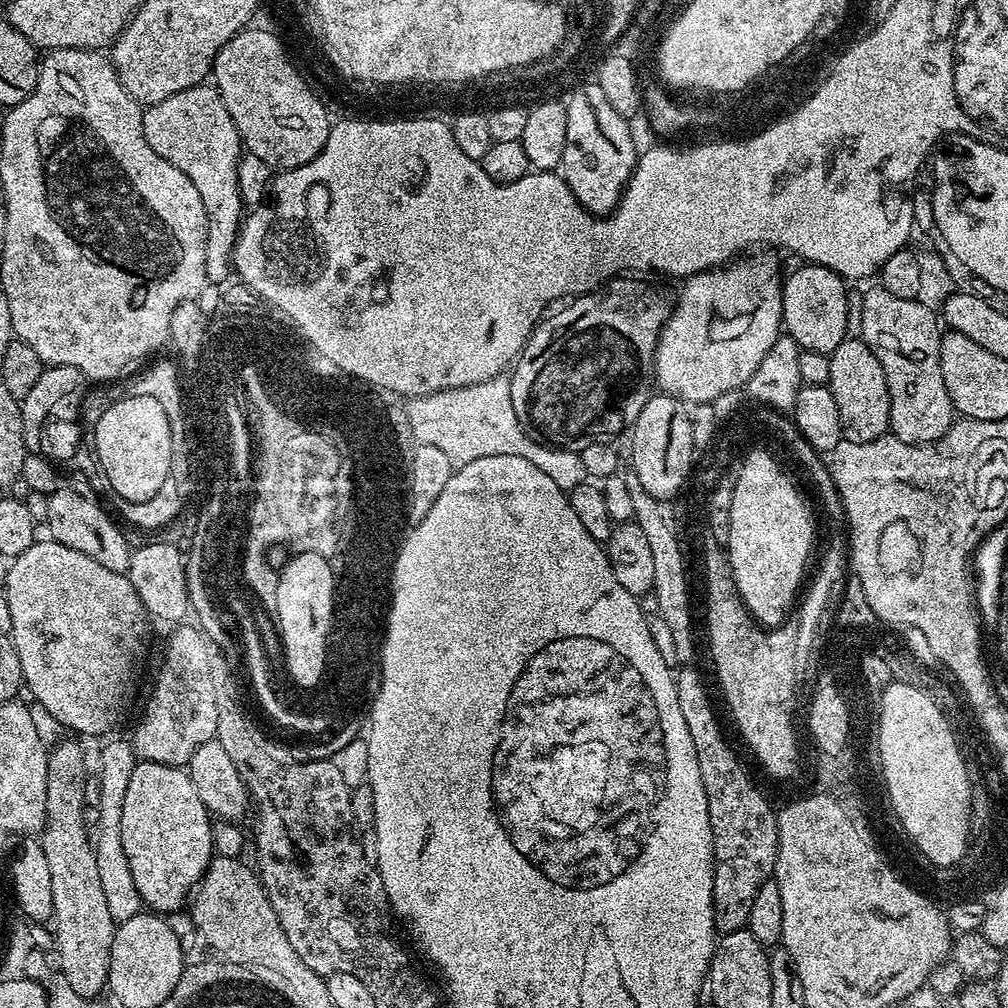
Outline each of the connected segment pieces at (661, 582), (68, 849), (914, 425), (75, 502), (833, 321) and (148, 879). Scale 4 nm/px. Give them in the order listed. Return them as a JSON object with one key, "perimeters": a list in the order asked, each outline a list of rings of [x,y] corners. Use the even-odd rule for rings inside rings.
{"perimeters":[[[[628,474],[624,476],[626,490],[630,490],[630,498],[634,502],[634,523],[642,526],[642,534],[646,534],[646,543],[650,545],[650,555],[654,557],[654,586],[652,592],[656,596],[658,615],[666,618],[666,626],[670,626],[674,637],[674,646],[678,650],[681,662],[688,662],[696,655],[696,645],[692,638],[692,600],[688,597],[688,568],[684,565],[684,552],[680,549],[681,537],[670,523],[666,512],[660,508],[661,501],[655,500],[646,490],[642,490],[642,482]]],[[[64,738],[48,753],[46,770],[46,820],[39,837],[50,866],[50,890],[54,890],[55,945],[60,959],[59,975],[70,982],[70,990],[85,998],[96,998],[108,987],[110,950],[116,924],[106,906],[106,894],[98,879],[96,850],[90,832],[84,829],[84,752],[72,738]]],[[[873,286],[865,294],[864,300],[859,301],[859,305],[859,339],[863,340],[866,346],[870,346],[874,358],[878,358],[878,363],[882,366],[882,374],[886,374],[886,386],[890,396],[888,423],[891,435],[907,444],[938,442],[952,426],[954,409],[950,394],[946,390],[946,382],[942,378],[942,366],[940,365],[942,324],[937,313],[931,307],[921,304],[917,299],[897,298],[895,294],[890,294],[890,290],[879,286]]],[[[65,486],[59,488],[53,496],[49,496],[50,510],[46,513],[47,535],[62,546],[70,546],[70,550],[78,550],[78,554],[86,554],[86,558],[94,558],[94,562],[98,562],[98,566],[106,566],[106,570],[127,573],[134,551],[133,545],[128,545],[123,530],[112,521],[113,513],[95,495],[87,495],[83,496],[71,486]]],[[[804,262],[799,266],[782,280],[782,328],[803,351],[828,356],[849,335],[849,285],[844,277],[821,264]]],[[[140,760],[136,765],[134,774],[130,774],[130,782],[126,785],[126,798],[122,798],[122,822],[120,823],[120,833],[122,834],[122,850],[126,854],[126,862],[130,862],[130,874],[134,877],[134,886],[138,886],[138,894],[141,901],[153,913],[169,914],[168,912],[176,912],[180,907],[185,907],[186,901],[189,899],[190,893],[199,884],[200,879],[204,876],[204,872],[208,869],[214,855],[212,844],[212,823],[208,807],[202,802],[202,798],[198,798],[198,790],[194,790],[194,782],[188,777],[187,771],[183,767],[175,768],[174,766],[166,766],[158,762],[150,762],[149,760]]]]}

